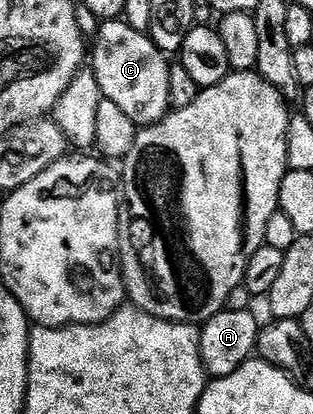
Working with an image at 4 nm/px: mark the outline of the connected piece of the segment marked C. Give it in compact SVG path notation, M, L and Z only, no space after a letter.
M123 19L104 20L93 38L93 44L95 49L93 45L89 68L94 73L104 98L117 103L117 107L121 107L121 111L125 111L125 115L133 119L136 127L158 125L171 109L171 65L168 54L162 53L147 33L139 33Z

